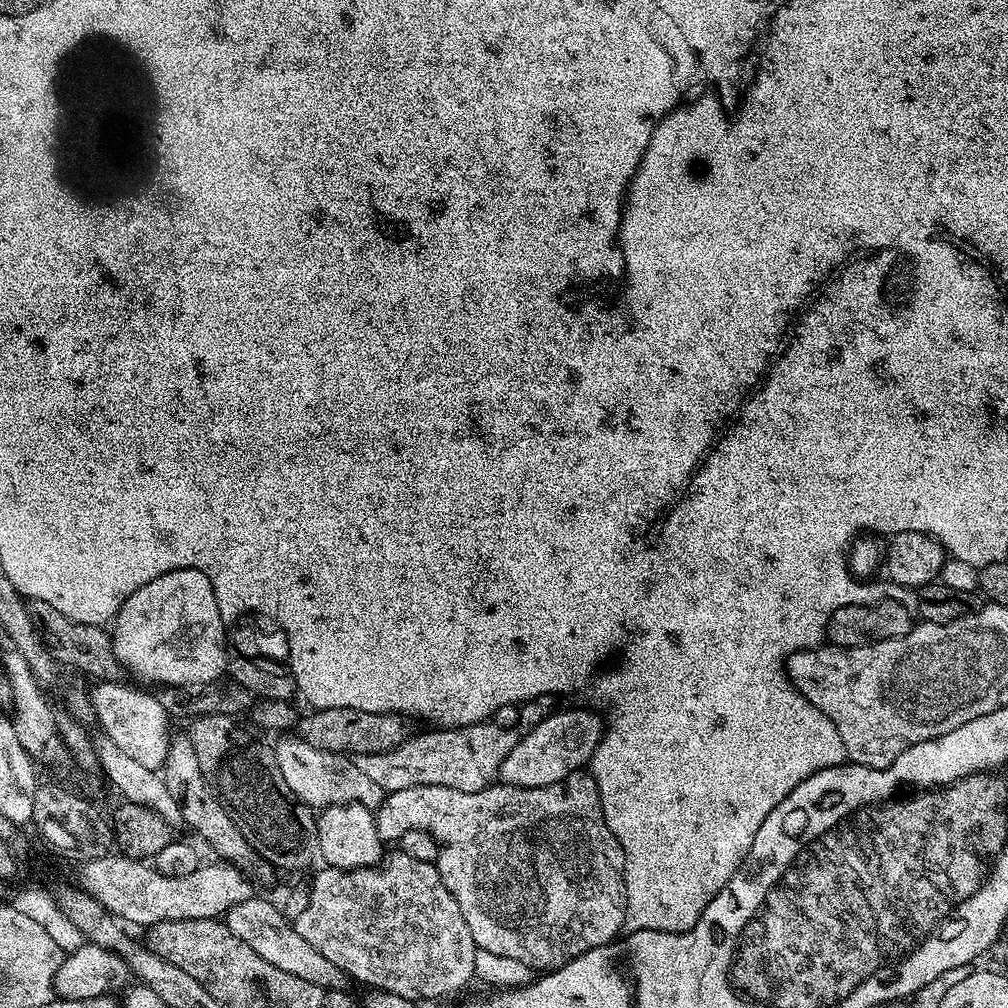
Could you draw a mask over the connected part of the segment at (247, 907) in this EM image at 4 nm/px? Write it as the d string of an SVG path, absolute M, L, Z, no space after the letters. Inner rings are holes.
M256 894L249 895L246 902L238 902L234 907L228 909L226 913L226 923L228 929L250 950L255 950L261 958L266 958L266 962L271 962L278 966L278 970L286 970L286 974L298 974L298 978L305 982L314 982L314 986L323 988L340 988L342 973L334 962L330 962L323 954L318 954L302 934L298 934L295 923L284 915L279 907L276 908L268 900L259 900Z

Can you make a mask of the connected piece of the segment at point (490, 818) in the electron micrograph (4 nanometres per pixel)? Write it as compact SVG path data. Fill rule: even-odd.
M587 771L575 772L562 778L562 782L554 782L550 786L537 788L519 788L499 782L482 789L481 792L450 790L446 786L410 786L406 790L387 793L383 804L375 813L375 818L380 839L385 842L399 841L401 833L408 828L421 828L422 831L433 836L439 848L435 866L440 872L442 882L446 882L446 890L454 894L454 902L458 902L458 910L462 910L462 918L466 918L466 926L470 926L470 934L474 938L477 949L481 952L489 952L502 958L518 958L518 962L526 962L526 966L533 970L551 970L570 963L574 958L598 946L610 944L621 935L626 903L624 899L624 851L610 830L604 807L600 804L598 786Z

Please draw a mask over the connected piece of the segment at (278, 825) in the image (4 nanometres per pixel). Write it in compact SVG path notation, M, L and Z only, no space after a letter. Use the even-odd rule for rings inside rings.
M222 714L199 715L191 721L190 735L198 766L202 766L206 782L224 805L228 817L266 863L288 872L304 868L318 852L317 813L286 786L286 778L282 778L282 770L276 765L273 745L256 736L244 736L249 725L240 722L235 716Z

